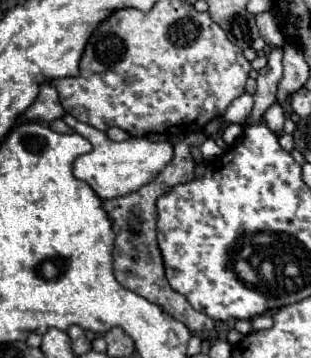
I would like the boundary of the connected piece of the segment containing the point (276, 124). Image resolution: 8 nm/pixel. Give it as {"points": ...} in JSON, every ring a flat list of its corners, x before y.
{"points":[[275,103,275,105,271,105,269,109,267,109,267,113,265,113,265,123,267,123,267,127,271,127,271,131,275,133,275,135,281,135,283,133,283,109,281,109,281,105,279,103]]}

